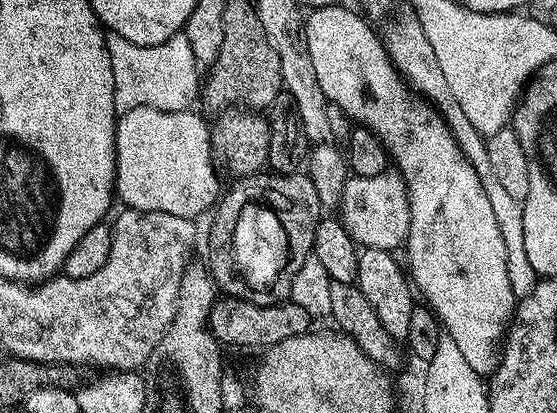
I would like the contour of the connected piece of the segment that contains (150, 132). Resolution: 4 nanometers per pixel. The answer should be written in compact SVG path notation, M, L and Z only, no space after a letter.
M137 106L133 110L122 113L115 121L115 191L118 199L127 203L128 209L137 212L164 212L165 214L177 214L188 218L199 218L206 208L214 209L221 196L219 190L219 176L215 173L215 164L211 161L211 150L213 154L213 132L207 129L207 124L195 113L195 110L184 110L181 112L166 112L157 110L153 106Z

